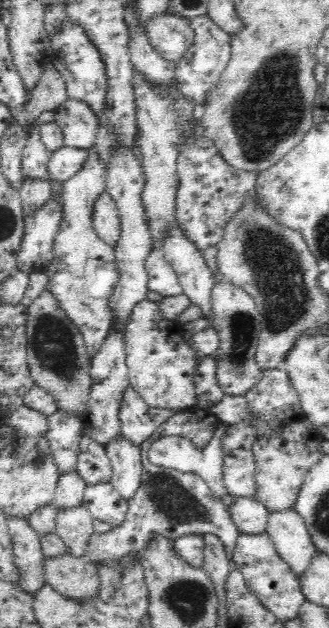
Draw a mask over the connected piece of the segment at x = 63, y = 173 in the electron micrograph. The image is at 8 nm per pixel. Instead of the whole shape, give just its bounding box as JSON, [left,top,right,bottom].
[48,146,88,183]

